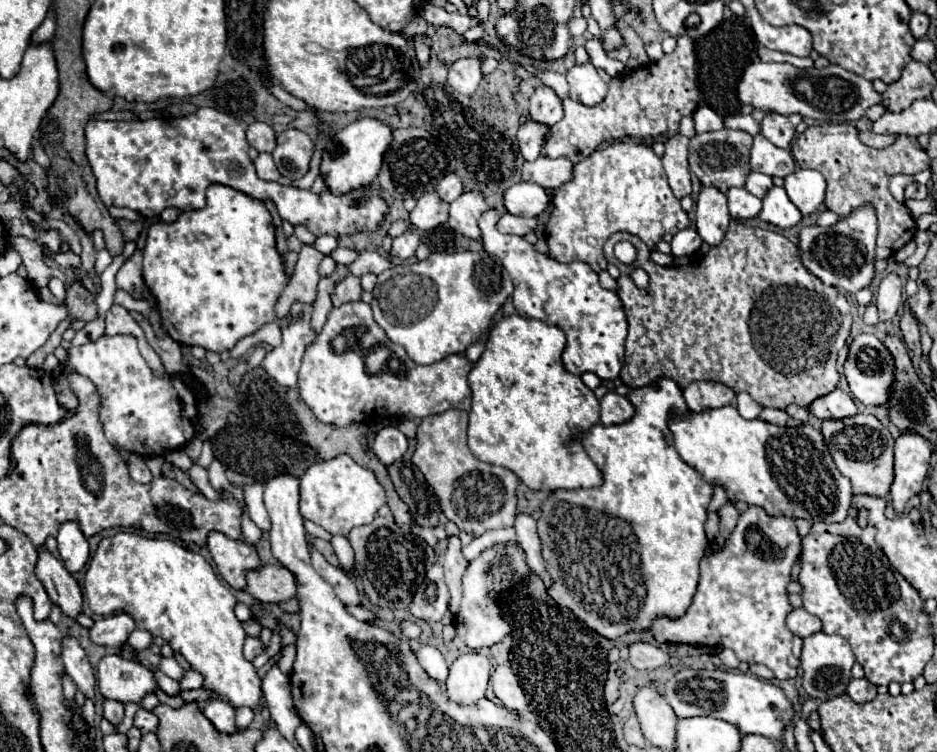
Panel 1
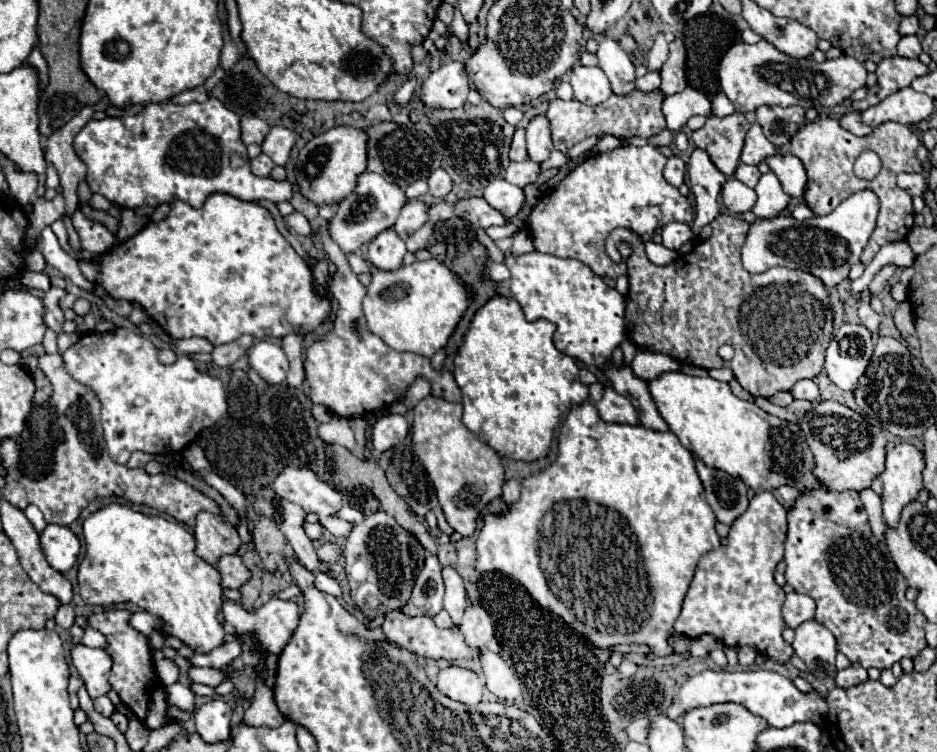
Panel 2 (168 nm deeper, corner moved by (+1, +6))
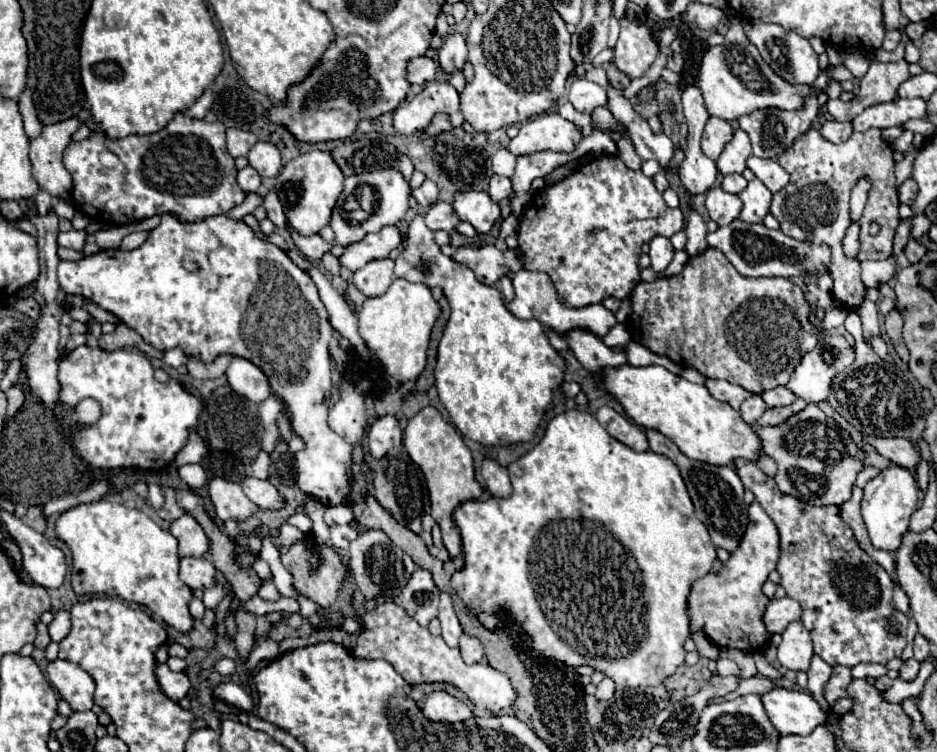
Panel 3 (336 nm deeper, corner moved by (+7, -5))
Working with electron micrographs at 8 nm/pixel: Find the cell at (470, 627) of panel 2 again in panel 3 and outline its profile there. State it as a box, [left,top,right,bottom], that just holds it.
[459,634,485,664]

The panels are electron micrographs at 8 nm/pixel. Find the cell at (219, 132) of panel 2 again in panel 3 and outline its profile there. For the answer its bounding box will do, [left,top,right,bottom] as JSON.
[63,112,245,224]

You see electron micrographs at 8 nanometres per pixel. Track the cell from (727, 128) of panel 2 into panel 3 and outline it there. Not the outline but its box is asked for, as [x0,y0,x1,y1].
[703,116,733,160]

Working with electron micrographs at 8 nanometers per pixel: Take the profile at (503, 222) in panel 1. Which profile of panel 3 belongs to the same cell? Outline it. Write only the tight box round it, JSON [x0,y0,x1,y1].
[425,202,457,232]

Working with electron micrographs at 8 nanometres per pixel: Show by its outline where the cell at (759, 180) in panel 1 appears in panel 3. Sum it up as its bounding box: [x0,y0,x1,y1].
[721,174,747,194]

